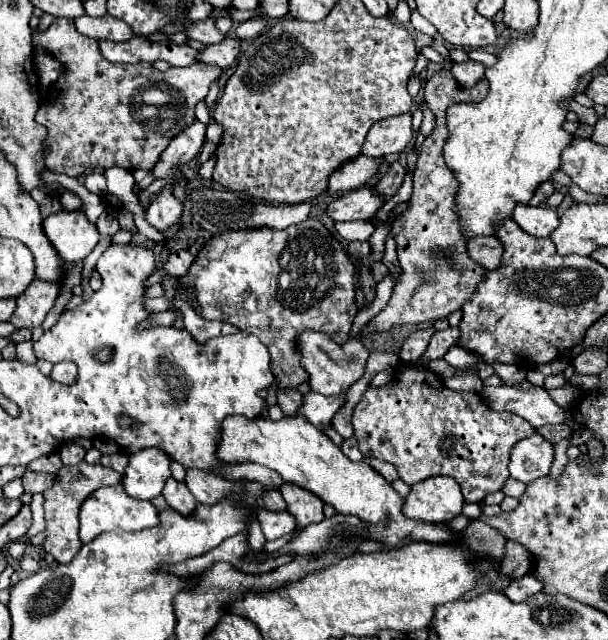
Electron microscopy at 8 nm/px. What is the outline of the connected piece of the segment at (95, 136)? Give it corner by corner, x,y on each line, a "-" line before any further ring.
56,17
54,23
32,35
34,47
44,47
52,57
64,65
62,77
50,85
48,99
40,105
36,119
48,129
48,155
46,169
52,173
64,173
70,177
82,175
86,169
94,167
122,167
128,171
134,169
152,169
158,155
166,149
174,133
180,133
190,121
194,121
194,107
200,99
206,97
210,83
222,75
218,65
194,63
188,67
170,67
166,73
154,69
152,65
114,65
98,53
94,39
76,31
74,21
66,17

